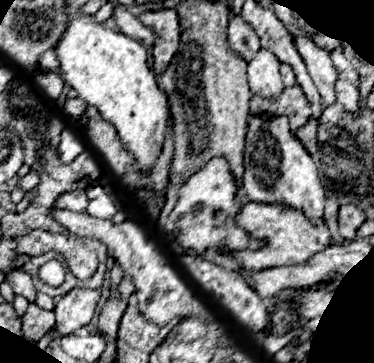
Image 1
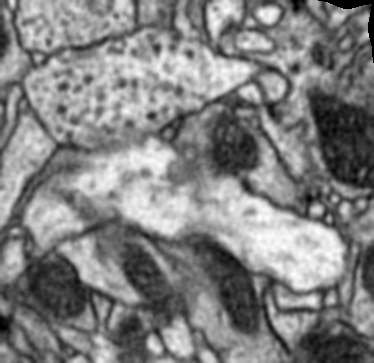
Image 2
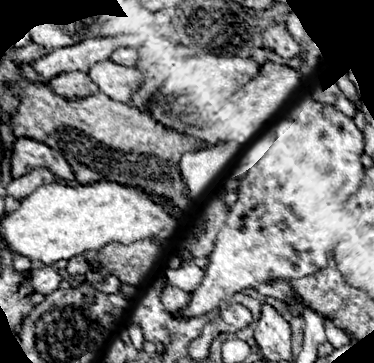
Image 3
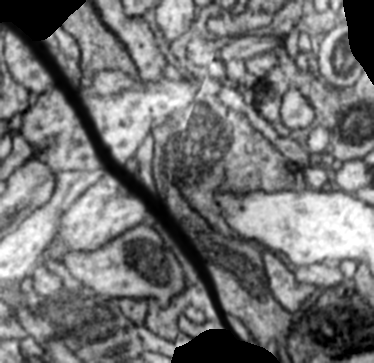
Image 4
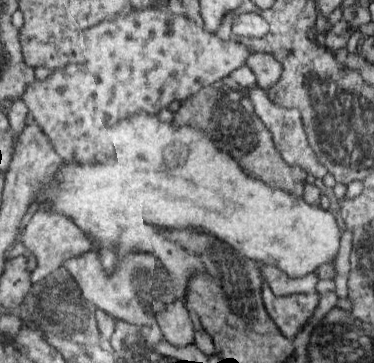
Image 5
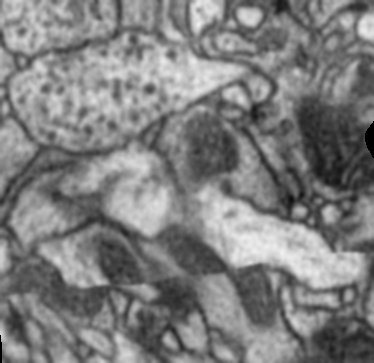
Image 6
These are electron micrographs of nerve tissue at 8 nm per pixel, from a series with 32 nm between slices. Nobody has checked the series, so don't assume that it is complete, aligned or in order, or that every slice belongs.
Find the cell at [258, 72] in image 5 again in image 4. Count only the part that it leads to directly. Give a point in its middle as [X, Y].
[259, 66]

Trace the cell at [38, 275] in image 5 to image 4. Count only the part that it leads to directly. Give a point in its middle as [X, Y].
[100, 216]

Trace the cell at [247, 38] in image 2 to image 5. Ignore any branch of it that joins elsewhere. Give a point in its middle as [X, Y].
[247, 26]

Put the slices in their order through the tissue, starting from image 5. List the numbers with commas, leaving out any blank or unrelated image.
5, 2, 6, 3, 1, 4

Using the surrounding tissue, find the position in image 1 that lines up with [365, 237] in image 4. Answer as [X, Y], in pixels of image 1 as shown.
[76, 28]

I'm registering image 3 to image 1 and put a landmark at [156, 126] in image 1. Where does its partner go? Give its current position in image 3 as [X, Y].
[131, 204]

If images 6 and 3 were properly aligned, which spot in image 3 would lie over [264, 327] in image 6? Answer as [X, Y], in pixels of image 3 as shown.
[53, 124]

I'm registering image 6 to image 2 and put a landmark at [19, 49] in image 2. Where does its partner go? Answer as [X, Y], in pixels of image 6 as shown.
[2, 51]

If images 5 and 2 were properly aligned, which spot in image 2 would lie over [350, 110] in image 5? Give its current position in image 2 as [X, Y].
[355, 126]

